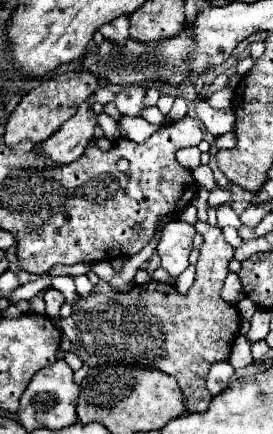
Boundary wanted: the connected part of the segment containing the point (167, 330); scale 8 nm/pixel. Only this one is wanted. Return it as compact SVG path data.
M197 222L195 228L203 236L199 248L201 266L197 266L195 282L187 294L179 294L175 286L155 280L135 284L129 292L119 292L101 280L89 296L77 294L73 314L63 318L61 326L85 366L133 364L157 368L179 380L187 412L205 412L211 400L205 388L207 372L215 362L229 358L231 342L239 334L241 316L233 304L221 298L233 246L225 242L221 228L213 228L207 222Z

